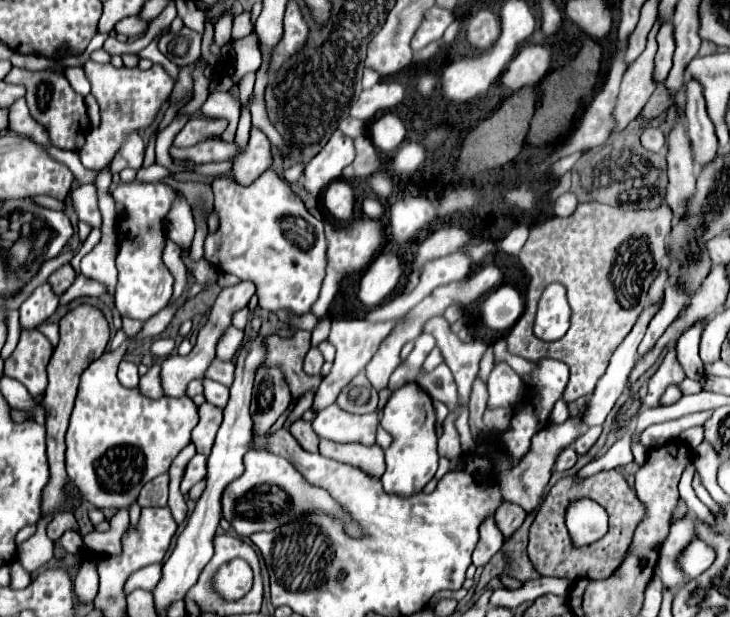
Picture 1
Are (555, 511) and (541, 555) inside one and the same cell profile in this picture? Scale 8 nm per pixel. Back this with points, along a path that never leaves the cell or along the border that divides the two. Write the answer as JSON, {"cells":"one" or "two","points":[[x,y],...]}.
{"cells":"one","points":[[545,531]]}

